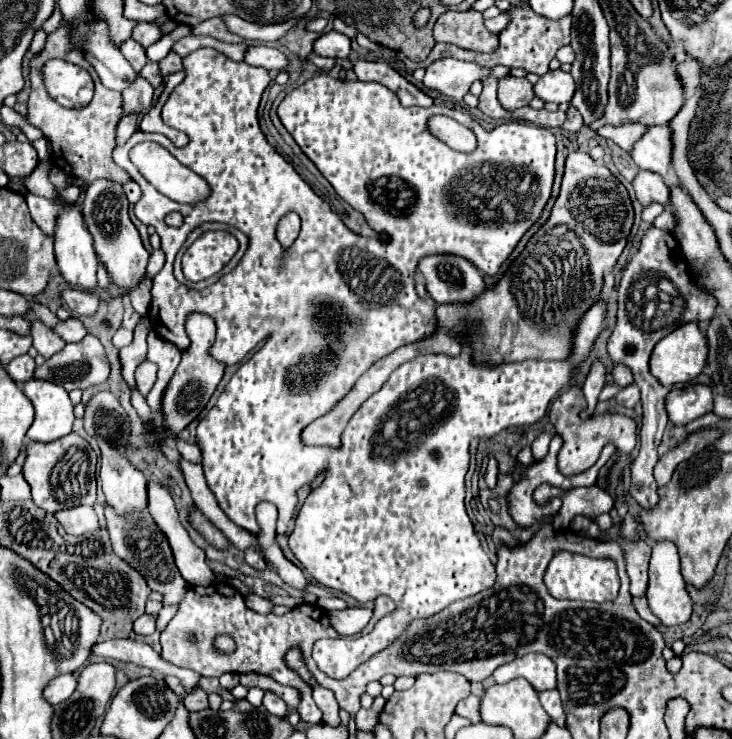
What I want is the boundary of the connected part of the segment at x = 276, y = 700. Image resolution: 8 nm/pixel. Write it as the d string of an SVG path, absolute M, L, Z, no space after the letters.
M270 691L264 695L264 707L266 707L268 713L272 713L276 717L286 717L286 703L278 695L274 695Z

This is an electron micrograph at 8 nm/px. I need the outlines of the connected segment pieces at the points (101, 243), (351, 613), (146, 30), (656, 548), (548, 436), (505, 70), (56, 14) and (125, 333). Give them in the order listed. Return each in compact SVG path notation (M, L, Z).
M96 179L96 183L88 185L88 189L84 193L84 203L82 203L82 213L88 223L88 231L94 237L96 253L98 253L100 261L106 265L114 283L118 287L122 287L124 291L128 291L130 285L134 285L136 281L142 279L142 275L146 273L148 257L150 257L140 241L138 229L134 227L134 223L128 217L128 205L130 203L126 199L122 185L112 183L110 179Z
M352 607L344 611L330 611L330 623L340 635L360 633L372 619L370 607Z
M136 23L134 31L132 31L132 39L138 41L144 49L152 43L156 43L162 37L160 29L154 23Z
M654 541L652 543L652 559L650 559L650 583L648 583L648 603L654 615L662 621L662 625L682 625L692 615L692 599L686 591L686 583L680 573L680 557L676 545L672 541Z
M549 432L541 433L531 445L533 457L536 461L542 460L548 452L553 435Z
M438 59L430 67L426 67L426 77L424 85L428 89L440 91L442 95L448 95L452 99L462 99L470 85L482 77L494 76L497 79L510 74L510 68L498 65L494 68L486 69L478 67L476 63L468 61L456 61L456 59Z
M58 7L54 10L52 15L44 22L42 28L47 34L54 32L62 22L62 13Z
M120 327L120 329L116 331L116 335L114 335L112 343L114 343L114 347L116 347L116 349L122 349L122 347L128 346L128 343L132 343L132 340L133 331L124 329L124 327Z

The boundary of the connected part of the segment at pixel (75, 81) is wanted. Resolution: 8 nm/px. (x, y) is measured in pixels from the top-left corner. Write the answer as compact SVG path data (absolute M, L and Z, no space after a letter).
M52 59L44 65L46 89L64 107L86 107L94 95L94 81L86 69L62 59Z

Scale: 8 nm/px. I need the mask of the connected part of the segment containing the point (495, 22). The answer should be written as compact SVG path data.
M500 13L498 17L486 21L486 27L488 27L488 31L492 31L492 33L500 33L500 31L510 23L510 19L512 19L510 13Z

